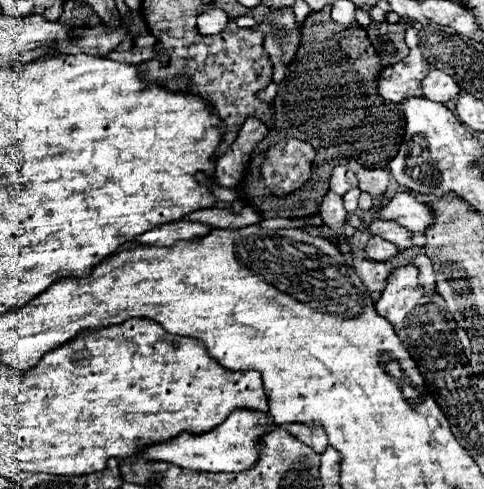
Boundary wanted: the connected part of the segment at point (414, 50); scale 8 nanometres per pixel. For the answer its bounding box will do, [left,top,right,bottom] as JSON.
[379,28,431,104]

